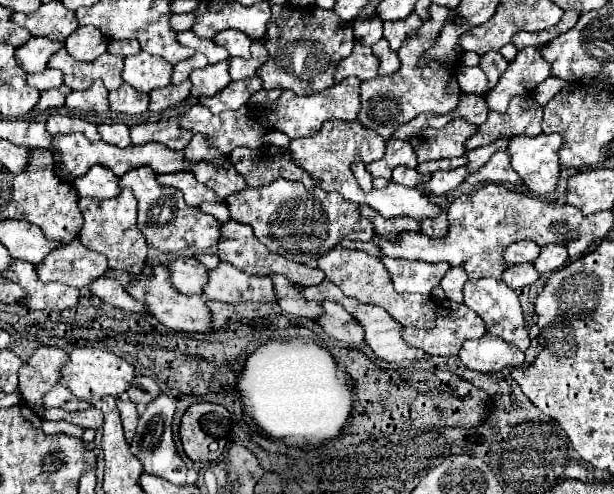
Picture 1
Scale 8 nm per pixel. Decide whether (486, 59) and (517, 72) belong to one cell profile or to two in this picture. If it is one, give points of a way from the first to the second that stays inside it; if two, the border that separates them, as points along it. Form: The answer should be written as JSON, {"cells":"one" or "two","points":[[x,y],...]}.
{"cells":"two","points":[[488,93],[495,88],[499,78],[505,73],[510,63]]}

